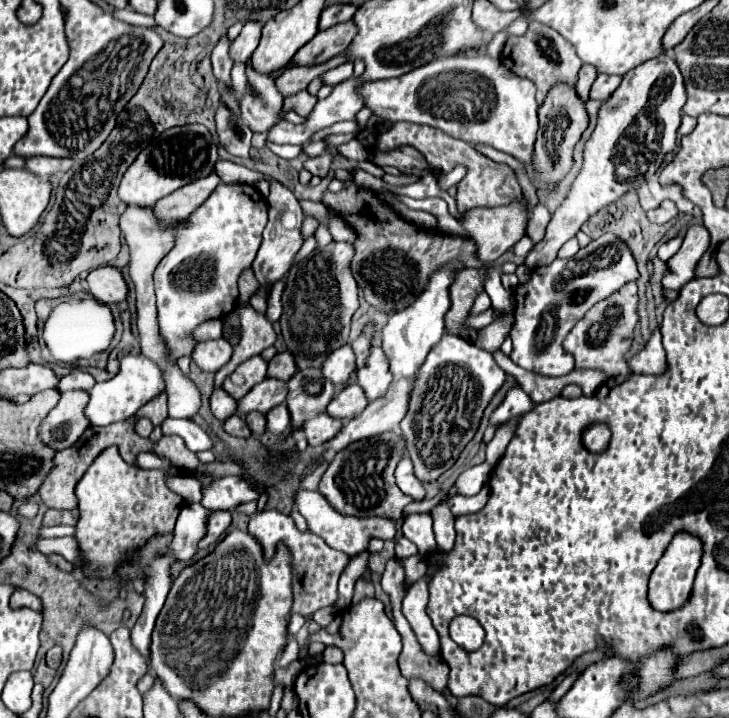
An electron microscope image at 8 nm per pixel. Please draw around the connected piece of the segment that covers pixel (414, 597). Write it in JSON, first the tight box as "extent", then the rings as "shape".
{"extent":[402,576,440,654],"shape":[[[422,576],[418,582],[410,586],[402,600],[402,614],[410,622],[418,642],[422,644],[426,654],[436,654],[440,644],[438,644],[438,634],[426,614],[426,604],[428,604],[428,578]]]}

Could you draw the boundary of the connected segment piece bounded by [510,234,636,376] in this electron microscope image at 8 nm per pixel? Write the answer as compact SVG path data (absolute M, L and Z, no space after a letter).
M604 234L598 240L592 240L586 248L580 248L572 258L560 260L556 258L548 266L540 266L532 270L532 278L524 284L518 284L512 292L514 296L514 326L510 330L512 338L512 354L510 358L514 364L518 364L524 370L536 372L536 374L548 374L548 376L564 376L574 370L574 360L564 352L564 336L574 328L574 324L600 300L616 292L626 282L636 280L636 266L632 252L628 252L628 246L620 242L614 234Z

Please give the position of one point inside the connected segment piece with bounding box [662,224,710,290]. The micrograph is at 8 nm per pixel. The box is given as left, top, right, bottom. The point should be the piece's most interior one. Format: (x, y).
(681, 266)

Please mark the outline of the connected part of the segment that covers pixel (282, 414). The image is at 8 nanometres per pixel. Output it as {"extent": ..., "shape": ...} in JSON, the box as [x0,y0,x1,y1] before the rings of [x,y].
{"extent":[266,404,290,434],"shape":[[[278,404],[276,408],[272,408],[268,414],[266,414],[266,428],[272,432],[272,434],[282,434],[288,426],[290,426],[290,414],[288,414],[288,408],[286,404]]]}

